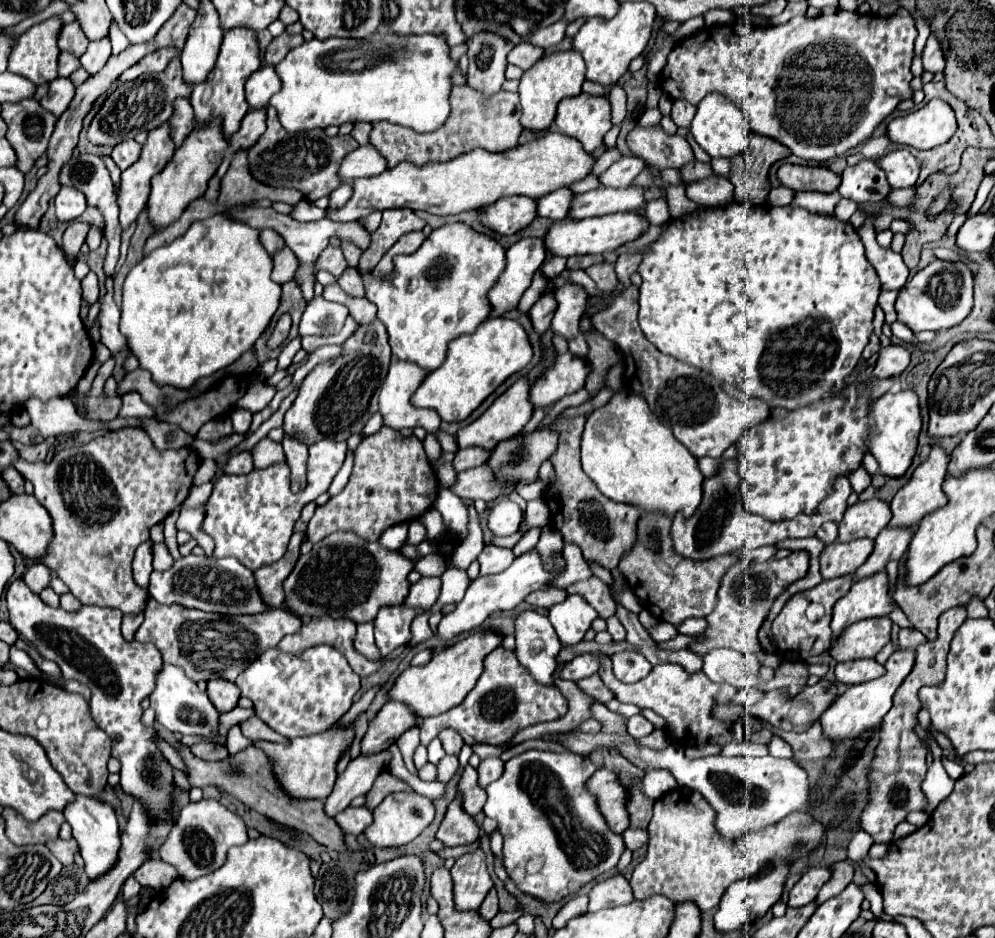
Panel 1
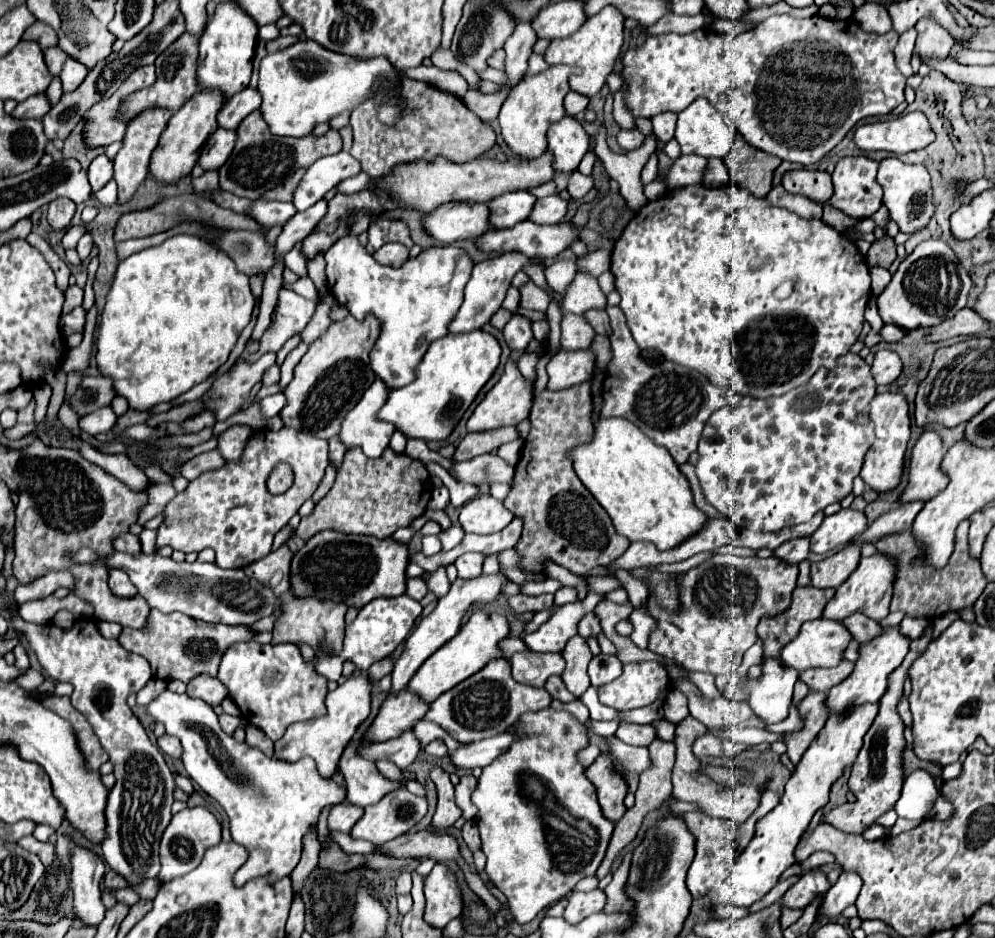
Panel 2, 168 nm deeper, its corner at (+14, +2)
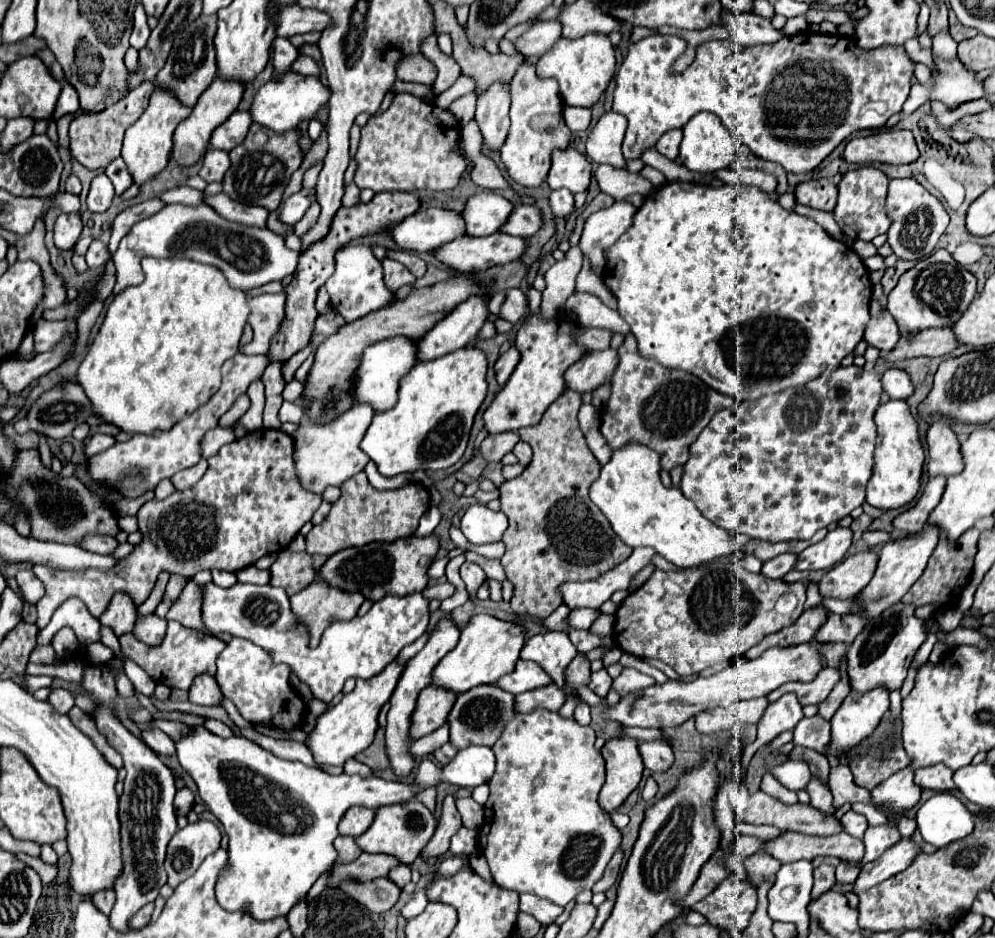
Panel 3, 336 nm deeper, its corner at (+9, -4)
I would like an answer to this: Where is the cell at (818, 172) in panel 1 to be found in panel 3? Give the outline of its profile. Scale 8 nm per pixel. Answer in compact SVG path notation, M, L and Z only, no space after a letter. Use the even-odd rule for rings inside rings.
M829 178L809 180L797 186L795 198L797 198L797 204L823 210L823 212L833 212L837 204L837 186Z

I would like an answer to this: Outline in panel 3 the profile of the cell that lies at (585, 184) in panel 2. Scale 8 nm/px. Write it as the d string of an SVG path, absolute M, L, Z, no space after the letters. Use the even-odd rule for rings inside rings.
M553 190L549 194L549 206L557 218L567 216L573 210L573 196L567 190Z

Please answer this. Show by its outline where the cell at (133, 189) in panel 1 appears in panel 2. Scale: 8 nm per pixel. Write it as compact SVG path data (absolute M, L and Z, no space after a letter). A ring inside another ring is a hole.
M146 110L146 114L134 118L134 122L128 124L128 130L124 136L124 146L120 148L120 152L114 158L114 180L118 182L118 202L120 204L126 204L132 198L132 194L138 190L142 180L148 176L150 154L156 148L158 138L160 138L162 130L166 128L170 116L172 116L172 112L168 112L168 110Z

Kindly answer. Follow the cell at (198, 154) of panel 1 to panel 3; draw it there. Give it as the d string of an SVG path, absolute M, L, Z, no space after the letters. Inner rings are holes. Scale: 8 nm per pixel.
M219 76L211 82L211 86L199 96L199 102L195 104L193 112L189 118L185 118L177 130L175 130L175 146L173 146L173 158L181 164L181 166L187 166L187 164L195 164L199 160L199 156L207 150L207 144L209 144L209 136L211 132L223 124L239 106L241 102L241 96L243 96L243 90L245 86L239 84L239 80L221 80Z

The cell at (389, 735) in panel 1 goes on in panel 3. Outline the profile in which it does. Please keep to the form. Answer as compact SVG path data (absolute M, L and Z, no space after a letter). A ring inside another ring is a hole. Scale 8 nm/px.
M427 686L417 700L417 710L411 722L411 738L419 740L421 736L427 736L429 732L443 726L455 700L457 692L439 686Z

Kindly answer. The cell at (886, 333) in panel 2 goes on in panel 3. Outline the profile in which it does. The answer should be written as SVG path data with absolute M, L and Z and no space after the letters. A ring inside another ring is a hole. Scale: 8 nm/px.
M887 310L881 316L871 316L871 320L863 332L863 340L867 342L867 346L879 348L881 352L889 352L891 348L895 348L895 344L899 340L897 322L893 320L893 316Z

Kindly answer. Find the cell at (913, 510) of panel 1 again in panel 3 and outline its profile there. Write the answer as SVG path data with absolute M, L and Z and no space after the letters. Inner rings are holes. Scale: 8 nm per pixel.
M943 418L935 420L927 430L929 448L929 476L953 476L963 470L963 456L959 450L959 440L951 430L951 424Z

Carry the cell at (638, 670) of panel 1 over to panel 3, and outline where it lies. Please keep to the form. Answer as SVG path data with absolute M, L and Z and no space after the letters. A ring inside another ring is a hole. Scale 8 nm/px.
M599 670L599 672L593 672L591 674L591 680L589 680L589 688L597 694L597 696L601 696L601 698L605 698L607 696L607 692L609 692L609 688L611 688L611 676L607 674L607 670Z

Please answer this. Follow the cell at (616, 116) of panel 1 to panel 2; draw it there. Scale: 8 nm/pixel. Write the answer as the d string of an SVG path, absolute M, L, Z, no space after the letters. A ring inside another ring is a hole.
M600 124L596 130L594 150L600 156L600 160L604 162L608 174L618 182L620 194L626 198L626 202L632 210L640 210L642 204L648 202L648 198L642 192L644 186L640 182L640 172L642 172L642 166L646 164L646 160L654 148L656 148L656 136L651 134L644 140L644 146L640 146L634 151L621 154L610 152L606 146L604 124Z

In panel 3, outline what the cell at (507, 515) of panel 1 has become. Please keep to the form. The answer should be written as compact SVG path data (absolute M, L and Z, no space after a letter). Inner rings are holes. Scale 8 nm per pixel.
M473 504L465 510L459 528L471 544L497 542L507 528L507 518L503 512L493 512L483 504Z

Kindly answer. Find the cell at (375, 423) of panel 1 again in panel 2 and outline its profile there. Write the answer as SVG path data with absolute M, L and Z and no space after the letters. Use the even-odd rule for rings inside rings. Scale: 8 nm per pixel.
M335 436L329 440L329 459L334 462L334 465L337 469L342 463L345 452L346 448L344 444L339 440L338 436Z

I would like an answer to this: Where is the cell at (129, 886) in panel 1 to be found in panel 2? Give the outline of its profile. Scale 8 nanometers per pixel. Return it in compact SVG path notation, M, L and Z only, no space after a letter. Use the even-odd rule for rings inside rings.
M120 888L120 890L116 890L116 892L114 892L114 898L116 898L118 902L126 902L128 906L134 906L134 904L138 902L138 894L136 894L134 890L130 890L130 888Z

